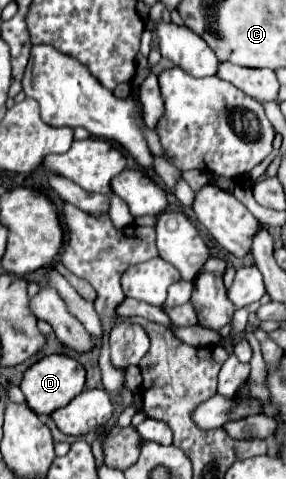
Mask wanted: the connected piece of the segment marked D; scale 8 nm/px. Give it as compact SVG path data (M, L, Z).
M48 355L38 363L34 363L24 373L20 389L26 395L26 403L34 413L50 415L56 409L64 407L68 401L72 401L72 397L76 397L84 389L84 383L86 383L86 371L76 359L68 355Z

